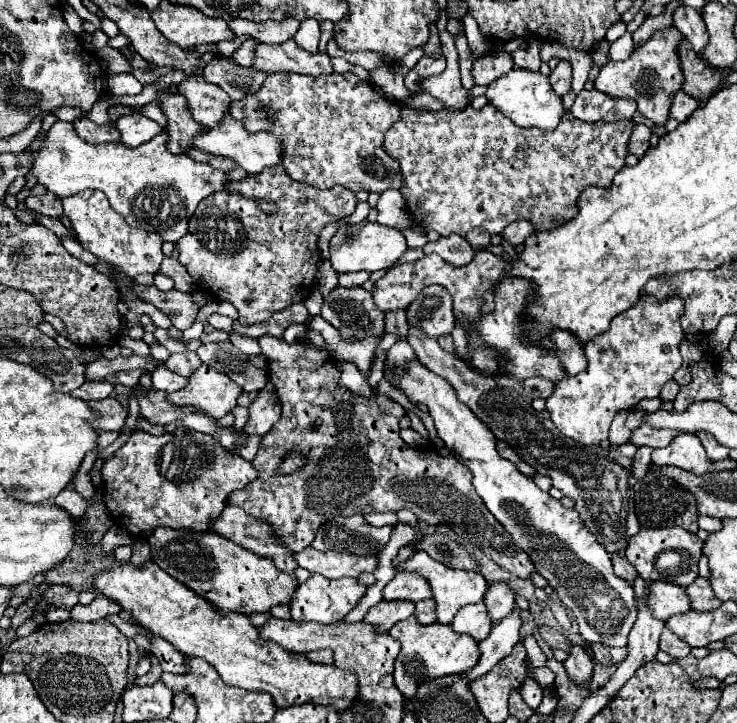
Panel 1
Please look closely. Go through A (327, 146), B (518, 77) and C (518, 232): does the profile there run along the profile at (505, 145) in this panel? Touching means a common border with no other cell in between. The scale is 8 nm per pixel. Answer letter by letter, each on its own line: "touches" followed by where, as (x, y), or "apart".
A: touches (389, 154)
B: touches (523, 126)
C: touches (520, 219)

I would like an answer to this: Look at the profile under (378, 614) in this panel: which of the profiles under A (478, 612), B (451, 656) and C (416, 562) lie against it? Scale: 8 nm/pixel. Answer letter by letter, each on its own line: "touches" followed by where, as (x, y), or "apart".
A: apart
B: touches (400, 621)
C: apart

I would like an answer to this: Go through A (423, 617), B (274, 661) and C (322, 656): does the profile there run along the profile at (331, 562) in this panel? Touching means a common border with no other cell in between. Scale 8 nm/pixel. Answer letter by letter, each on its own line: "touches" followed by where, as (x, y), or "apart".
A: apart
B: apart
C: apart

